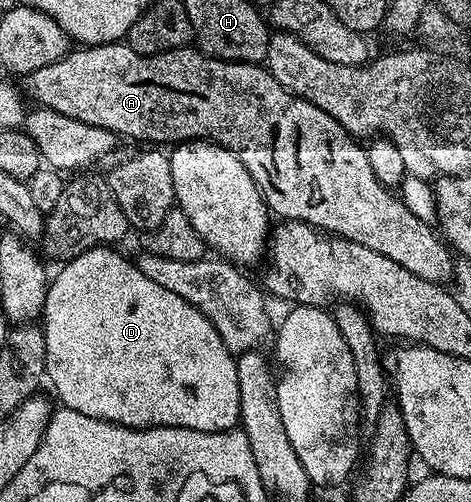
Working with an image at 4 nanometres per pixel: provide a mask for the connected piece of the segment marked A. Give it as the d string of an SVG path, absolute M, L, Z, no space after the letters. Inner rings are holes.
M120 41L108 42L102 46L70 49L68 54L64 54L59 60L55 60L55 64L47 64L47 68L35 68L35 72L24 75L23 82L25 82L25 86L23 85L24 93L30 99L33 97L37 101L34 103L38 107L46 106L55 112L63 112L63 116L71 116L71 120L83 120L83 124L91 124L95 128L107 128L122 139L138 138L139 141L145 142L141 144L165 144L161 142L176 144L190 140L216 142L217 145L230 150L235 156L239 156L239 160L243 160L243 168L247 168L247 172L251 172L251 180L255 180L263 200L278 219L306 222L309 226L316 226L318 230L330 236L346 238L348 242L354 242L355 244L363 244L363 248L371 248L371 252L379 252L383 256L387 256L387 260L395 260L395 264L407 268L407 272L411 272L428 282L445 284L448 283L448 278L450 281L454 277L455 258L450 247L442 241L434 227L434 231L429 227L430 223L426 219L415 216L415 212L411 212L411 208L407 208L392 189L386 189L375 178L366 147L362 144L360 146L357 143L360 141L354 135L348 134L339 124L339 120L327 116L327 112L323 112L323 108L315 108L315 104L295 96L289 90L285 90L283 84L279 84L279 80L275 80L275 76L271 76L264 65L256 62L228 62L222 58L212 58L209 54L202 54L200 50L192 45L180 46L178 50L168 50L162 54L140 54L131 49L124 41Z

